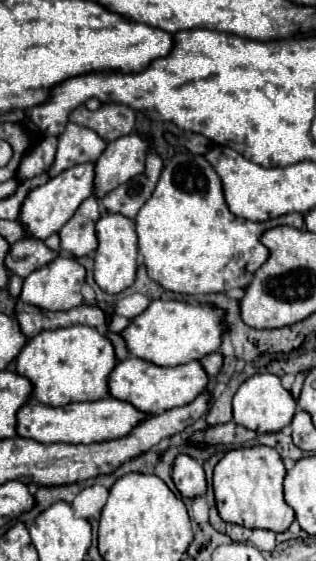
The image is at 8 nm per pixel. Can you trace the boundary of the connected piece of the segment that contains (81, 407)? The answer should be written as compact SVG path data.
M112 396L96 402L72 402L60 408L42 406L40 402L28 402L16 416L16 432L22 438L32 438L42 444L66 442L66 444L92 444L126 436L144 418L132 404L116 400Z

